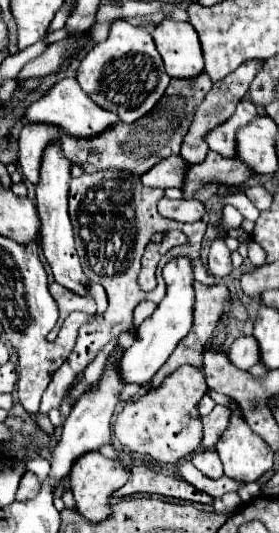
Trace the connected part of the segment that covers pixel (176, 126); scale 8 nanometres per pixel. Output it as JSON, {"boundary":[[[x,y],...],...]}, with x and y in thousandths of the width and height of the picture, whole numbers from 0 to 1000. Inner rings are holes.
{"boundary":[[[720,135],[720,143],[699,146],[620,146],[606,165],[591,169],[591,180],[563,191],[563,199],[505,225],[477,233],[427,233],[362,255],[333,263],[283,263],[254,255],[219,255],[219,278],[240,296],[290,308],[305,323],[341,323],[369,315],[427,315],[484,323],[491,330],[534,323],[556,308],[570,308],[584,296],[613,289],[642,289],[649,266],[685,236],[692,210],[735,184],[735,176],[756,169],[763,154],[742,139]]]}

